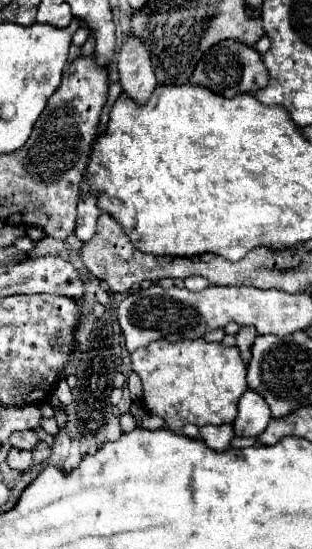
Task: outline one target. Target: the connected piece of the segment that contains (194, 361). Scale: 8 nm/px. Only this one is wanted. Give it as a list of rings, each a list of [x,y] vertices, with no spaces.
[[[203,338],[183,342],[155,340],[131,354],[131,370],[139,374],[143,382],[143,406],[151,414],[161,416],[167,428],[175,432],[185,424],[207,426],[233,422],[237,416],[237,402],[247,390],[247,366],[243,368],[237,346],[207,342]]]

